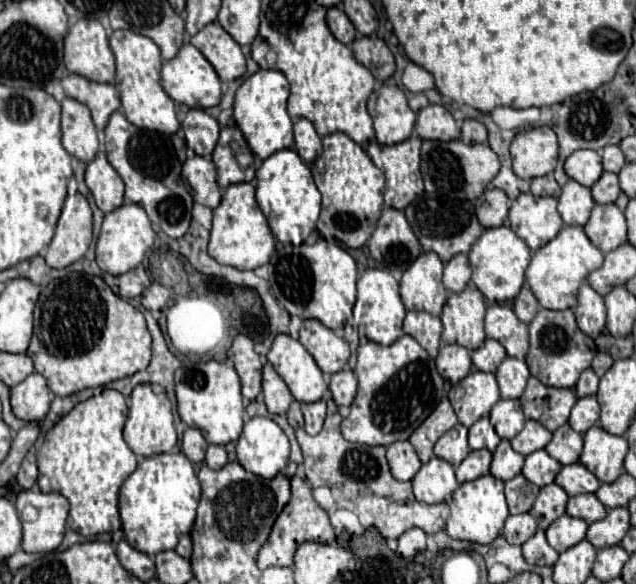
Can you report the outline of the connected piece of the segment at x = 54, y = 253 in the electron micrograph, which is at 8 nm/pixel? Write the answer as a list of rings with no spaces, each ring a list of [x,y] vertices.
[[[69,192],[57,222],[55,236],[45,252],[45,262],[51,268],[67,268],[81,260],[93,238],[93,214],[89,202],[79,192]]]

